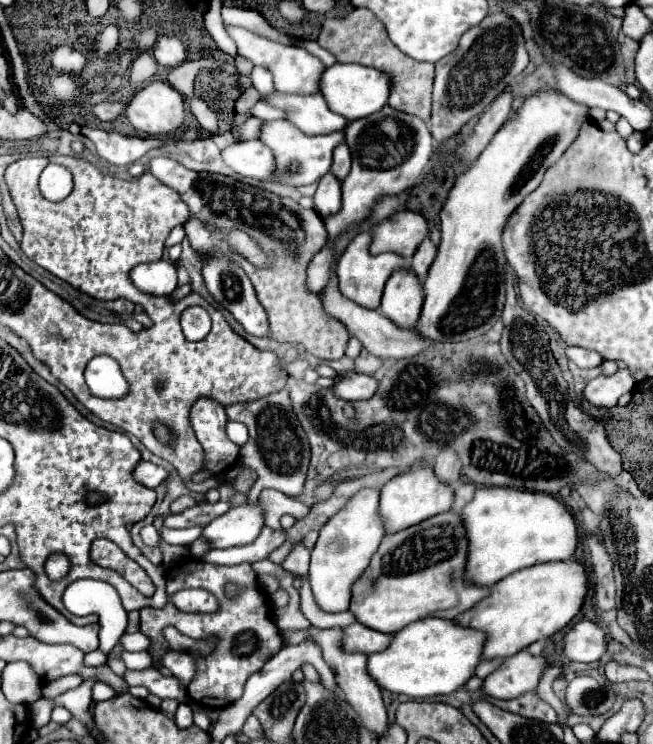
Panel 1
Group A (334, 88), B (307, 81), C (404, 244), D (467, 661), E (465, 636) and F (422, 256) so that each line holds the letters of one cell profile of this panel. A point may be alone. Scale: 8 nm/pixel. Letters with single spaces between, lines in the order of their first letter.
A
B
C
D E
F

